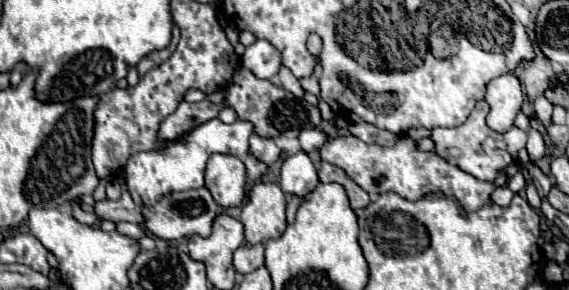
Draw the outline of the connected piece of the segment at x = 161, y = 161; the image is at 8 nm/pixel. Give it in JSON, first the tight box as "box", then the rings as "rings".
{"box":[127,118,253,206],"rings":[[[219,118],[207,120],[205,124],[189,130],[181,140],[165,140],[155,150],[137,152],[127,160],[127,188],[137,204],[153,206],[161,198],[171,192],[201,188],[205,184],[205,164],[211,154],[231,154],[237,158],[245,158],[249,154],[249,136],[253,134],[253,124],[247,120],[235,120],[233,124],[225,124]]]}

